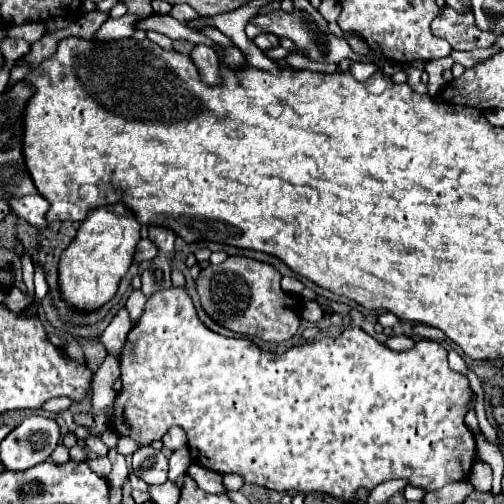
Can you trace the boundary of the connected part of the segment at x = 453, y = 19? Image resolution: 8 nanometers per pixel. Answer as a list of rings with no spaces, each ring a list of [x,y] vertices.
[[[444,5],[436,21],[432,21],[432,33],[446,39],[456,51],[472,51],[492,47],[498,39],[492,31],[480,31],[474,23],[474,11],[468,7],[464,13]]]

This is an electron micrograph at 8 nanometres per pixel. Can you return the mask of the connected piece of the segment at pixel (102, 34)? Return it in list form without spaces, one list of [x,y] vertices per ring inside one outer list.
[[[124,15],[120,19],[108,19],[100,29],[98,33],[92,37],[96,43],[108,43],[108,41],[120,41],[120,39],[128,39],[132,37],[134,29],[132,25],[136,23],[138,19],[134,15]]]

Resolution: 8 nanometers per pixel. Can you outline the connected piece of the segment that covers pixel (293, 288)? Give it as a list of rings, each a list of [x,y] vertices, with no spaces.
[[[284,277],[284,279],[282,279],[282,289],[284,289],[286,293],[300,295],[300,293],[304,291],[304,283],[302,283],[300,279],[296,279],[296,277]]]

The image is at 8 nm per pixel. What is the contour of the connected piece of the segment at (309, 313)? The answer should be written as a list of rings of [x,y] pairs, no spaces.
[[[311,301],[303,303],[301,311],[302,319],[309,322],[318,322],[324,315],[320,305],[318,306],[316,302]]]

